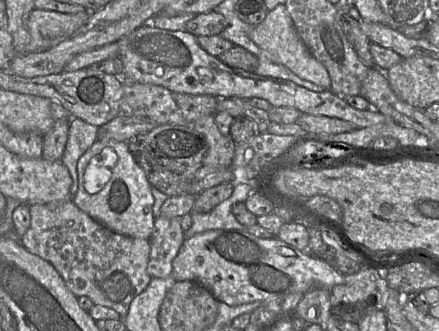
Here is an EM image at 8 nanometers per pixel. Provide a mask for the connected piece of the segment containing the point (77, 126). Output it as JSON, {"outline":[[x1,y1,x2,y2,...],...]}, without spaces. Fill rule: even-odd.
{"outline":[[78,117,70,119,69,135,62,161,68,168,72,178,70,187,72,200,78,189,78,160,97,140,98,130,99,127,89,124]]}

